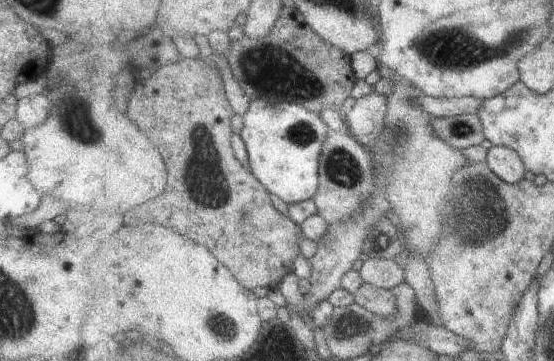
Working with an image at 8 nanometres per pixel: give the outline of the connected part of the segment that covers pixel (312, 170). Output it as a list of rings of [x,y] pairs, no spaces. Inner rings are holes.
[[[264,100],[251,101],[249,109],[243,115],[244,128],[240,134],[248,152],[248,163],[256,178],[284,203],[293,205],[314,198],[319,191],[319,168],[323,156],[323,144],[330,132],[328,123],[317,112],[296,106],[294,103],[266,104]]]

